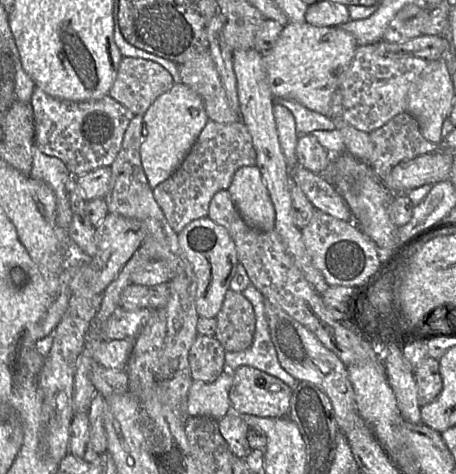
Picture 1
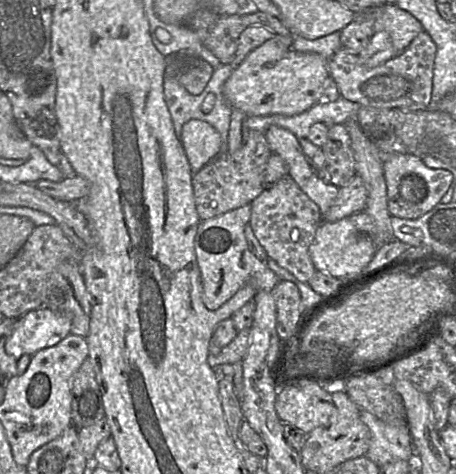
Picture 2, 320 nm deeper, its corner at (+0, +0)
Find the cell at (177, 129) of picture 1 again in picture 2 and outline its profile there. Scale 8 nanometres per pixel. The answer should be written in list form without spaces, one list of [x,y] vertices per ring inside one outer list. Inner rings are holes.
[[[191,119],[184,123],[179,139],[193,175],[221,152],[222,139],[219,132],[203,120]]]

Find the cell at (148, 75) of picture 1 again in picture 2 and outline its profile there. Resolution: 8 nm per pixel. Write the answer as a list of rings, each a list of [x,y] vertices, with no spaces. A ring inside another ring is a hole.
[[[172,53],[166,57],[166,77],[173,77],[190,94],[200,94],[214,71],[206,61],[185,53]]]

